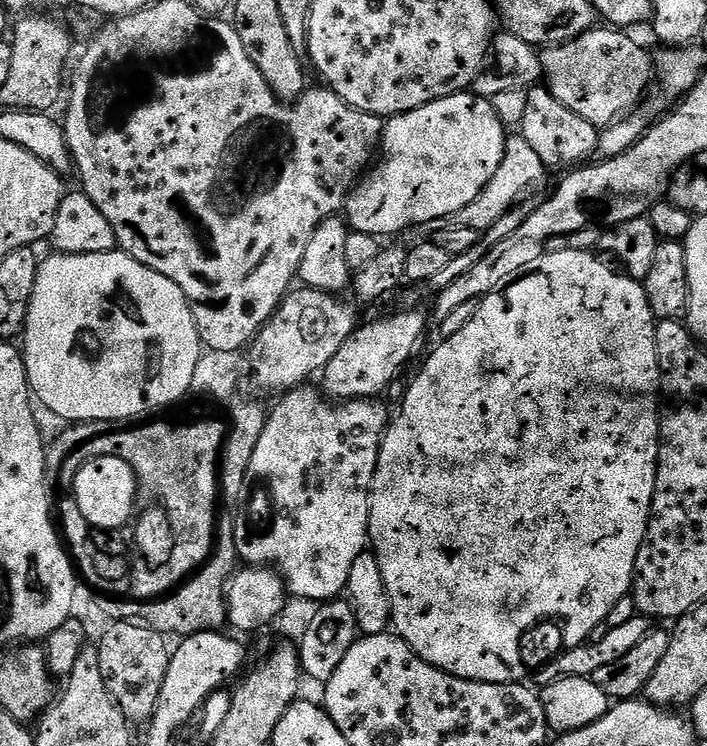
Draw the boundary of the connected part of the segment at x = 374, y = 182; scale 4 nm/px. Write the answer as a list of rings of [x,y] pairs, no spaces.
[[[471,91],[456,92],[453,96],[447,96],[441,100],[430,102],[426,106],[422,106],[413,112],[403,112],[400,116],[391,117],[384,126],[384,138],[382,141],[382,160],[384,156],[384,165],[382,165],[381,168],[373,167],[371,171],[356,184],[352,191],[349,192],[348,200],[343,206],[349,229],[354,232],[361,232],[362,234],[387,238],[387,236],[394,235],[395,232],[404,232],[407,228],[414,227],[415,224],[433,223],[432,225],[435,225],[437,222],[447,221],[456,211],[462,210],[464,206],[470,206],[475,198],[480,195],[483,188],[487,186],[487,183],[494,178],[494,174],[498,171],[498,166],[502,164],[504,147],[507,144],[507,140],[506,127],[496,113],[491,99],[475,95]]]

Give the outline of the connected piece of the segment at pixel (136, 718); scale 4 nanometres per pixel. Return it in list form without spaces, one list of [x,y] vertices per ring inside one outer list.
[[[112,622],[107,626],[109,628],[98,643],[102,678],[126,719],[133,725],[147,725],[156,713],[162,682],[166,682],[166,670],[172,657],[169,641],[165,633],[145,628],[142,624]]]

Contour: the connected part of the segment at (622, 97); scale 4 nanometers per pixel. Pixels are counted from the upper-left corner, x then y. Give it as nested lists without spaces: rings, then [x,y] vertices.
[[[597,26],[586,34],[574,38],[565,44],[553,44],[540,52],[540,71],[543,83],[549,92],[562,102],[562,106],[574,110],[574,114],[586,118],[597,128],[603,130],[625,114],[633,111],[645,99],[644,91],[648,83],[654,80],[654,60],[636,40],[628,37],[627,31],[615,26]]]

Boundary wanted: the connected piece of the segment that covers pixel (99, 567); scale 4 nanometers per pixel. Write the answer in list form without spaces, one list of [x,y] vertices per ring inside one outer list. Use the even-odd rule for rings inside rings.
[[[59,482],[59,491],[64,497],[58,500],[58,524],[62,529],[62,540],[70,553],[73,565],[79,575],[84,576],[96,588],[101,588],[104,594],[124,594],[130,588],[130,572],[128,576],[128,556],[120,544],[111,540],[107,531],[94,528],[86,518],[82,518],[82,510],[78,510],[76,497],[66,494],[71,491],[66,482]],[[125,591],[125,592],[124,592]]]

